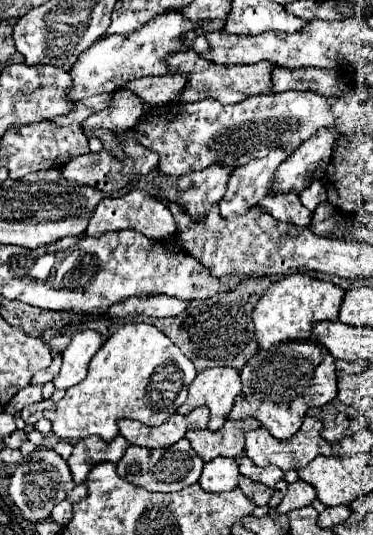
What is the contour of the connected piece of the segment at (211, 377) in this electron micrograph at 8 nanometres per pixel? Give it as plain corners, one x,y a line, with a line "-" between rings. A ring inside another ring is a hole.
209,367
197,373
189,385
187,401
177,409
179,413
189,413
195,407
207,405
211,411
209,429
217,431
223,427
235,397
241,393
239,371
233,367

